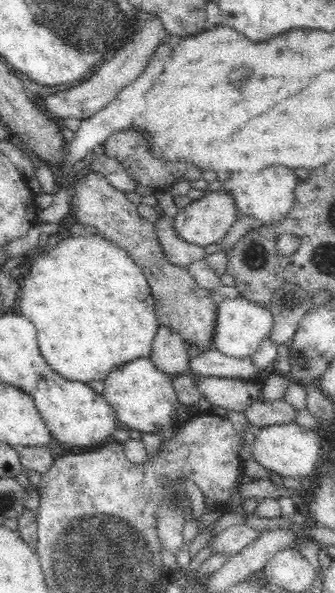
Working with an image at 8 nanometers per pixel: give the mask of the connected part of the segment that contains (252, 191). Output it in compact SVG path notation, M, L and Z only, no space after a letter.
M280 165L265 167L256 175L239 171L219 171L217 179L222 185L221 189L230 192L236 202L236 210L238 210L236 219L248 216L256 221L254 226L273 224L284 219L291 210L294 201L293 191L298 182L292 169Z

